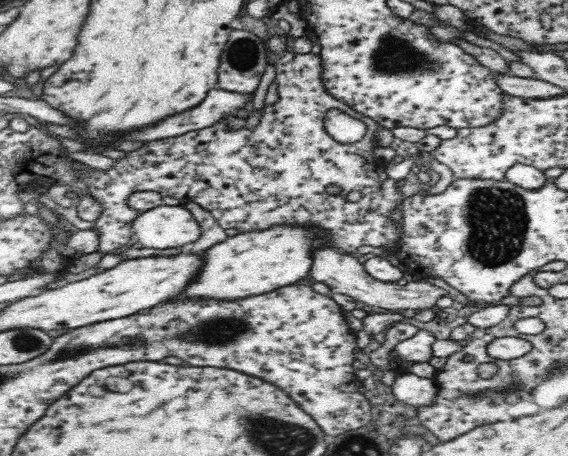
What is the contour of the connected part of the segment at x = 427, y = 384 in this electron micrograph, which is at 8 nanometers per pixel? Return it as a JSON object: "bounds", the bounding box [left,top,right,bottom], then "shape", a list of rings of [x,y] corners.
{"bounds":[391,373,438,408],"shape":[[[413,373],[398,375],[391,386],[394,396],[416,408],[435,405],[438,387],[435,379],[423,378]]]}

